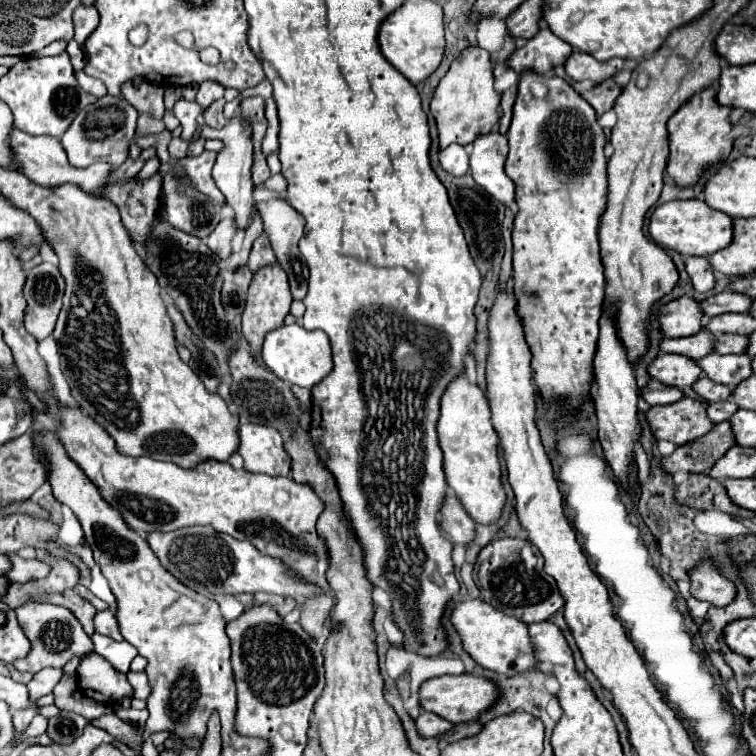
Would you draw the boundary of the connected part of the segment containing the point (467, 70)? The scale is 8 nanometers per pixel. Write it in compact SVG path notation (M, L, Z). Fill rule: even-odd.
M467 48L457 60L453 60L449 72L435 88L431 112L439 130L439 150L453 142L467 146L477 136L491 132L493 124L499 120L499 96L493 90L493 66L489 52L481 48Z

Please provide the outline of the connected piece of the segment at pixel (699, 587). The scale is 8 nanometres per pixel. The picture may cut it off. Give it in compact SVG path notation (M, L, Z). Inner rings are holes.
M713 558L703 560L703 564L695 566L691 572L691 594L697 600L707 600L713 606L727 606L737 596L737 586L729 578L725 578L715 564Z

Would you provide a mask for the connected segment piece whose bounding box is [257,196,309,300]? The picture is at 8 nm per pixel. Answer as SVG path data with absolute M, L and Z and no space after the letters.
M275 196L271 198L269 202L261 202L257 204L259 212L261 212L261 218L263 218L263 226L265 226L265 232L271 240L271 246L273 246L273 252L277 256L277 262L281 264L281 268L287 272L289 276L289 286L291 286L291 294L295 300L303 300L305 294L307 294L307 276L309 276L309 270L307 270L307 264L299 252L299 240L305 232L305 226L303 226L303 216L299 216L299 212L289 206L283 198Z

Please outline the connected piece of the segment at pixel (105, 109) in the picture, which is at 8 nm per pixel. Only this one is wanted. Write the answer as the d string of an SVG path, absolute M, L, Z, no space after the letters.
M103 96L89 108L77 114L69 130L61 136L61 144L69 156L69 162L77 168L87 168L95 162L109 162L119 168L127 160L129 144L135 136L137 126L137 110L117 96Z

